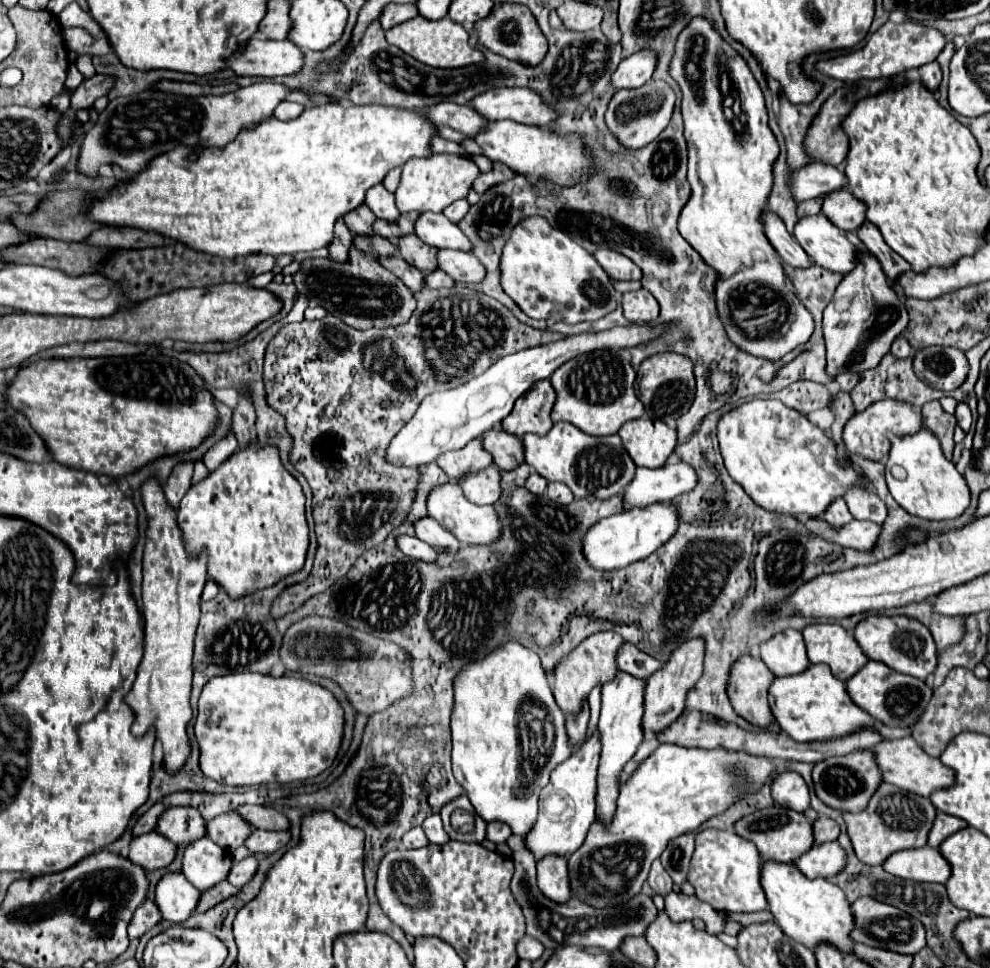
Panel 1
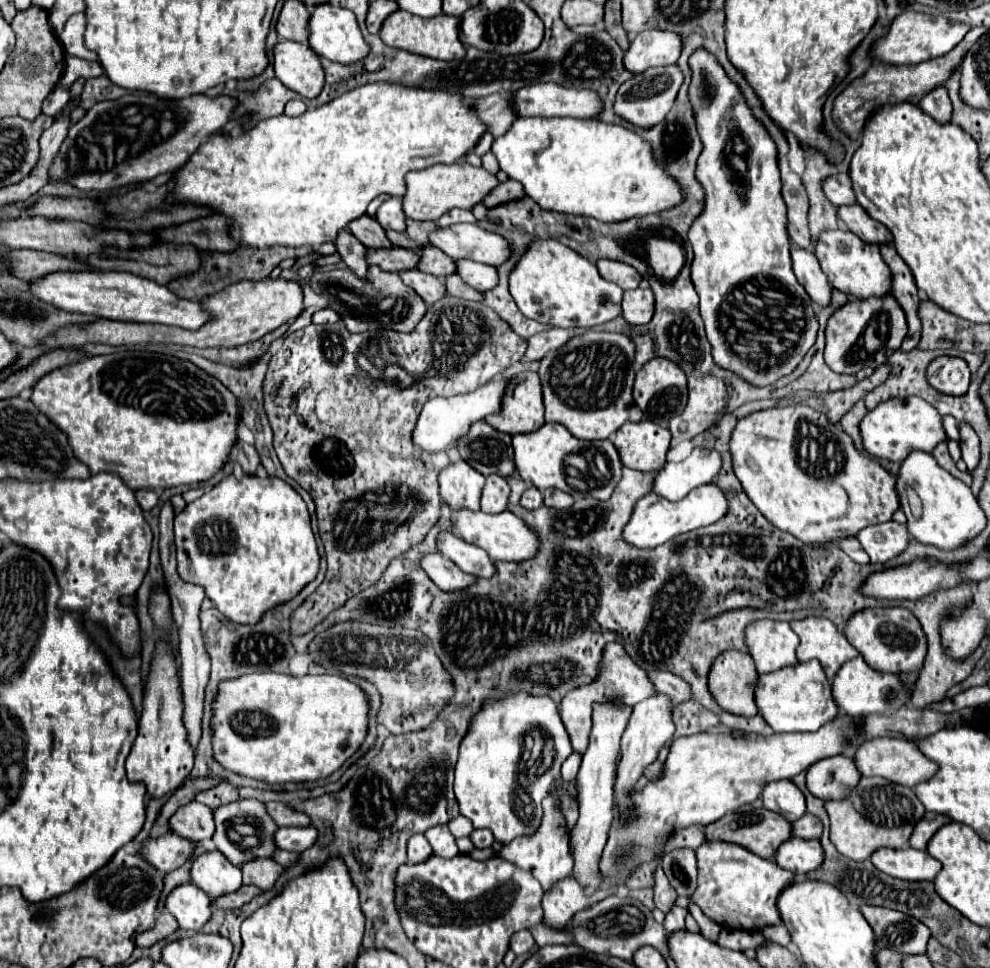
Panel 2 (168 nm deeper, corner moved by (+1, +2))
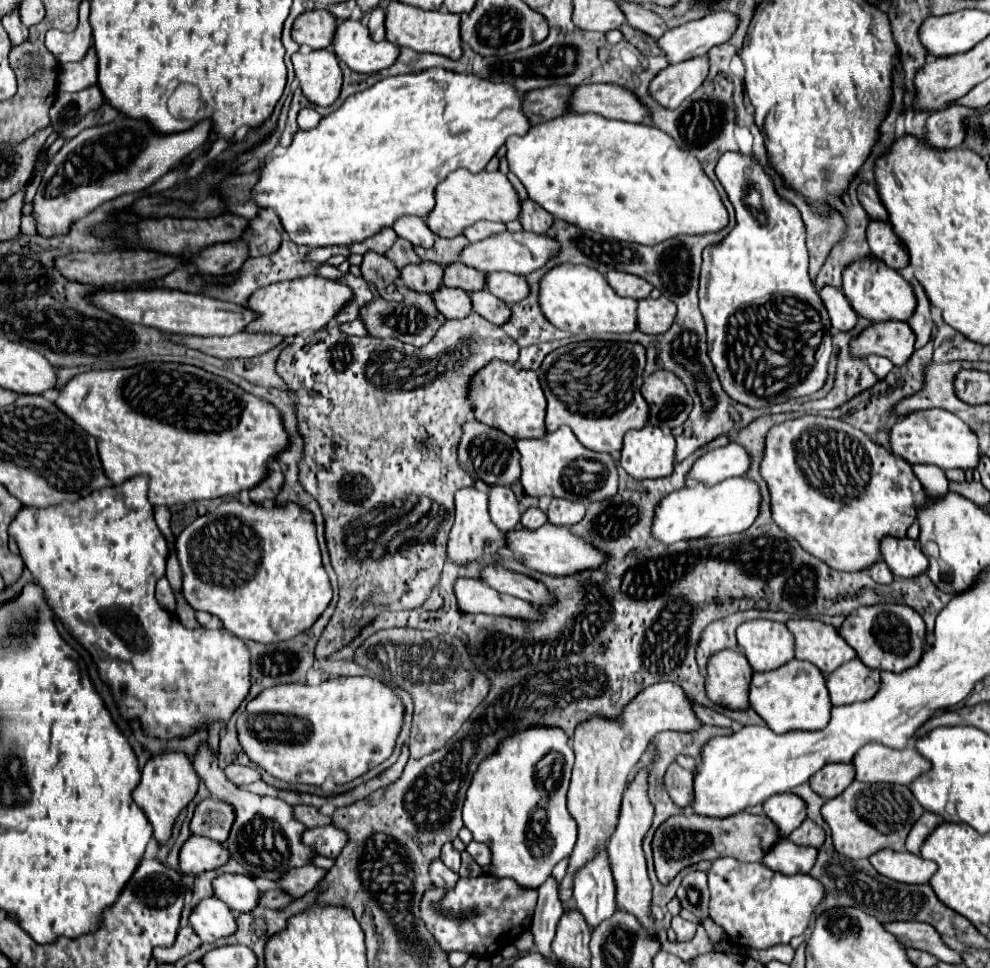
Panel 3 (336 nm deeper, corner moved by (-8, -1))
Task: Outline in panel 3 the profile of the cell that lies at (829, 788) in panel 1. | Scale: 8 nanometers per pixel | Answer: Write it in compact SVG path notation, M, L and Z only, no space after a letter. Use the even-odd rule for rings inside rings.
M827 764L821 768L811 780L811 788L825 800L831 800L847 790L855 780L855 766L853 764Z

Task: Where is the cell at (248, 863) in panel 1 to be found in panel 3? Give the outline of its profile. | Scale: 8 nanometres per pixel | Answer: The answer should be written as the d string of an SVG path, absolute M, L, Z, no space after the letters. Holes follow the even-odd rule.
M313 864L301 866L301 868L293 868L289 872L285 872L279 880L277 886L287 892L289 896L303 896L305 892L309 892L321 878L323 878L321 868L315 868Z

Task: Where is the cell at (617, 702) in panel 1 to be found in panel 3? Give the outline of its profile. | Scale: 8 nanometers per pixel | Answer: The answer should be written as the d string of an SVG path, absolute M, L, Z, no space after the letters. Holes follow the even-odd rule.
M599 850L585 866L573 874L573 900L583 912L589 928L615 912L615 880L607 850Z

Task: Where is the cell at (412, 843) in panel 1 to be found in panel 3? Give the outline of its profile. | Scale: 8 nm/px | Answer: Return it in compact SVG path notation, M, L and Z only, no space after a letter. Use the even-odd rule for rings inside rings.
M435 858L429 866L429 876L433 880L435 886L443 886L443 888L453 888L455 886L455 880L459 878L459 874L455 874L453 870L449 870L441 858Z

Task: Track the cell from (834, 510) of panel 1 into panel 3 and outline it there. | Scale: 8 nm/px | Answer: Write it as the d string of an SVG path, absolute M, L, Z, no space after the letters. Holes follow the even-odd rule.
M877 560L867 572L869 572L869 576L871 576L875 582L879 582L879 584L889 584L889 582L893 580L893 574L891 574L891 570L887 568L887 564L885 564L883 560Z

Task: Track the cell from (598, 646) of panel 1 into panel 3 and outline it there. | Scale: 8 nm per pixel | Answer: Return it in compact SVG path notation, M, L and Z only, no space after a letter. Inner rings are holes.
M657 682L653 686L643 688L631 704L625 704L621 712L621 720L605 720L601 714L593 714L589 720L581 722L575 728L573 750L575 750L575 766L567 792L567 810L575 818L579 836L575 850L569 860L567 876L561 882L561 900L563 908L571 906L571 878L577 868L581 868L591 856L605 846L607 838L615 830L621 794L627 788L627 778L633 766L639 762L651 738L663 730L677 732L693 732L697 730L699 720L691 716L691 704L687 704L683 688L675 682Z

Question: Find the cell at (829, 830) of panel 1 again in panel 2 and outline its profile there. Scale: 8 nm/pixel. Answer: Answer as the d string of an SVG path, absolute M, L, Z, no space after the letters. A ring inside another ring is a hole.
M806 813L798 821L792 823L792 837L798 839L818 839L822 835L822 823L818 817Z

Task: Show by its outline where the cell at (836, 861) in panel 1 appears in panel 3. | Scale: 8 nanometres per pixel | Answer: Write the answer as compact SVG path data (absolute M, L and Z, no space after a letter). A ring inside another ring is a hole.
M781 838L771 852L767 852L763 864L767 864L769 868L775 868L783 874L809 874L815 860L817 860L819 850L811 848L811 846L799 846L799 844L791 844L791 840Z

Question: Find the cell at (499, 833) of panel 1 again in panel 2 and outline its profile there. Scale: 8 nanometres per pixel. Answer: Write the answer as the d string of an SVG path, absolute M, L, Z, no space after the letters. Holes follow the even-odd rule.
M476 829L470 835L470 839L472 839L472 843L474 843L476 849L486 849L486 847L490 847L494 843L494 837L492 837L492 833L488 829Z

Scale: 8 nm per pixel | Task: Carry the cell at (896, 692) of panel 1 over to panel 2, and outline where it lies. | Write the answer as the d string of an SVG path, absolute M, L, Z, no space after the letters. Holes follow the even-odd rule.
M862 655L846 661L840 671L834 675L832 679L832 697L838 705L838 709L842 709L844 713L858 717L858 715L888 715L898 711L902 705L906 705L910 701L910 691L898 681L898 675L892 673L880 673L872 667L866 665L866 661L862 659Z

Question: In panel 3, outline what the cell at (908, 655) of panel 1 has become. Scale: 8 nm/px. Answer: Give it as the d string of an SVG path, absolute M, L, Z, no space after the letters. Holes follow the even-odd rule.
M877 604L877 606L863 606L843 622L839 634L845 642L857 650L857 656L869 666L877 670L889 672L905 672L919 664L925 652L925 624L919 612L907 608L903 604Z

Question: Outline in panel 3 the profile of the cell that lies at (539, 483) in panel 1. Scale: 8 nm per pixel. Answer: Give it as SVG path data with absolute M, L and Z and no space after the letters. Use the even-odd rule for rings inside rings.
M527 508L521 516L521 524L525 528L539 528L547 522L547 514L541 508Z

